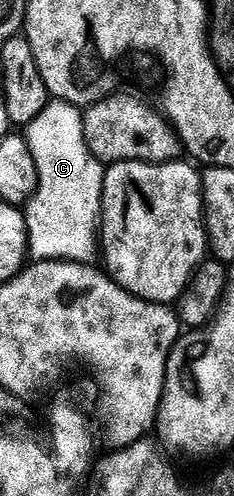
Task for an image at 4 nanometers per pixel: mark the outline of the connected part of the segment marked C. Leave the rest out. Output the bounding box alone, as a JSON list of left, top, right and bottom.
[25,100,104,263]

